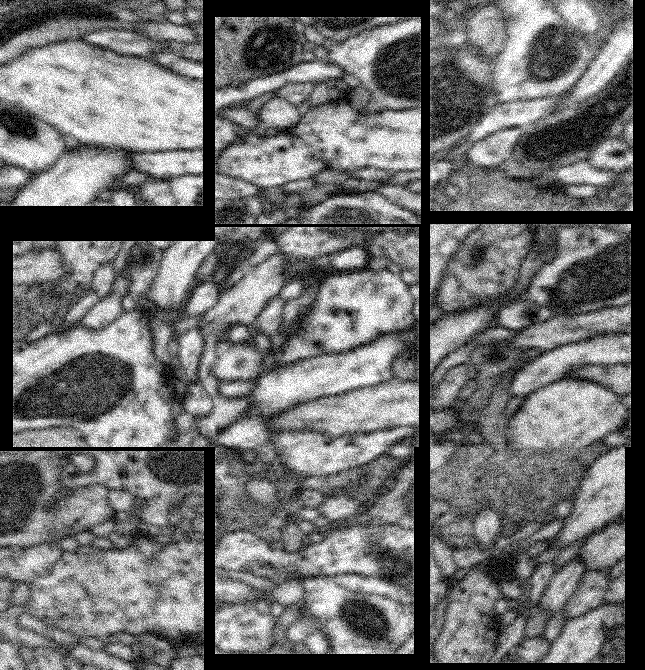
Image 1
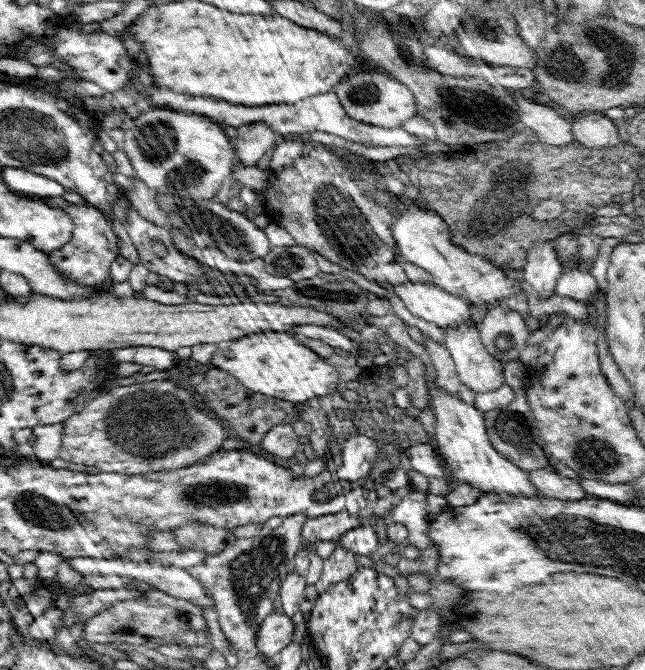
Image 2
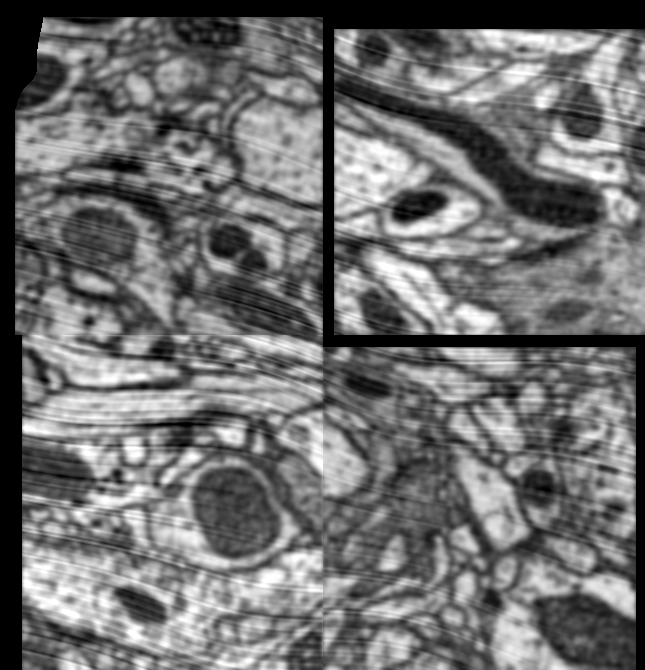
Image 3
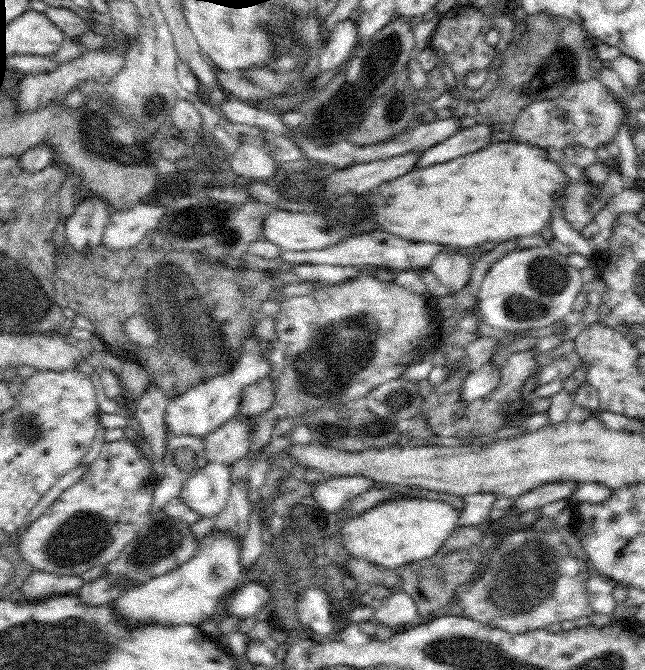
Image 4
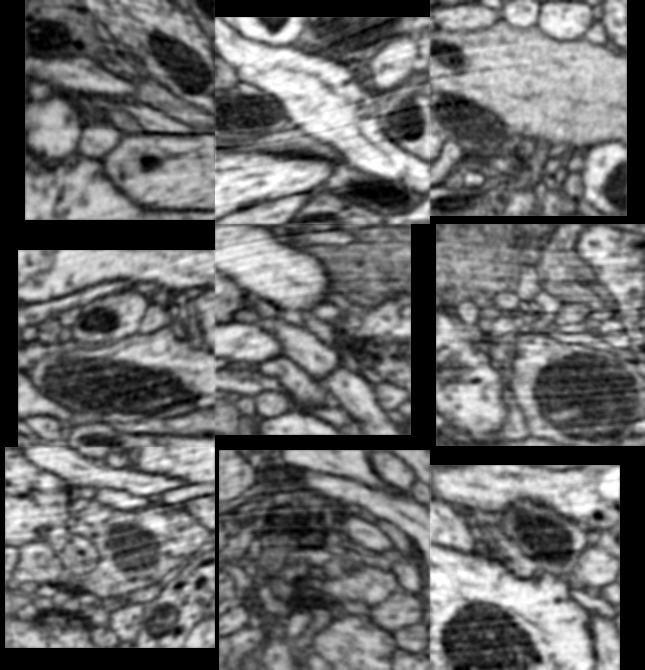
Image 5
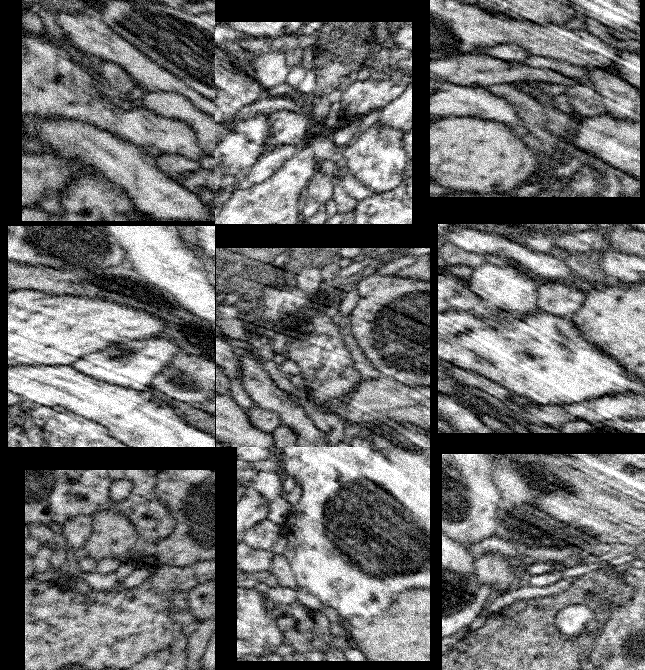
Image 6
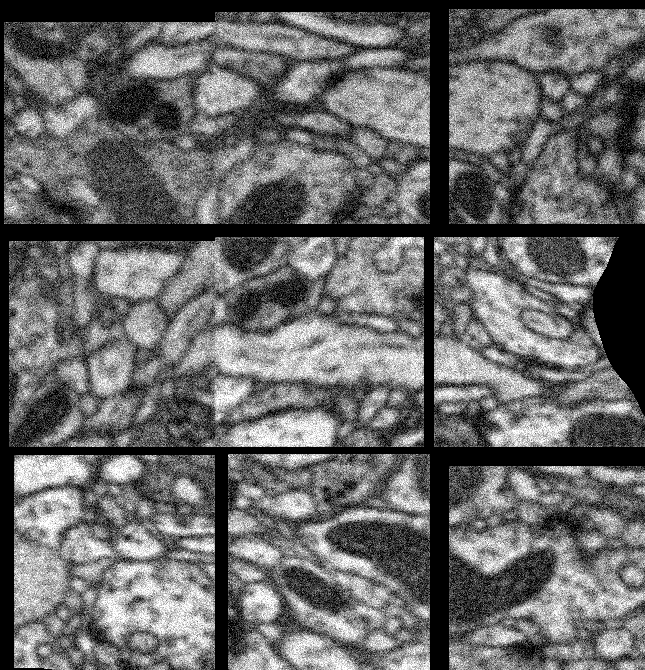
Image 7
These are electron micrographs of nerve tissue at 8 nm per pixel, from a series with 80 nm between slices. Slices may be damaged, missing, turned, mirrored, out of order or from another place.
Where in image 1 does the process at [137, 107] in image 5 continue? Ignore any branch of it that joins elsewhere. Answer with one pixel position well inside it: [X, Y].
[126, 41]

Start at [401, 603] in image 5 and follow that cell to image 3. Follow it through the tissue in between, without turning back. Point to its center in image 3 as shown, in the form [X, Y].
[390, 610]

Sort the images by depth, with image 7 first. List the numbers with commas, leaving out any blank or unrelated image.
7, 4, 2, 3, 1, 6, 5

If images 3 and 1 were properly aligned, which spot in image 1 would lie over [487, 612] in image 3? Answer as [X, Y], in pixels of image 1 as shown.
[168, 387]

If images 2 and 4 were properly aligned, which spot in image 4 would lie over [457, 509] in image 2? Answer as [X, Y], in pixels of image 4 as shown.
[210, 637]

